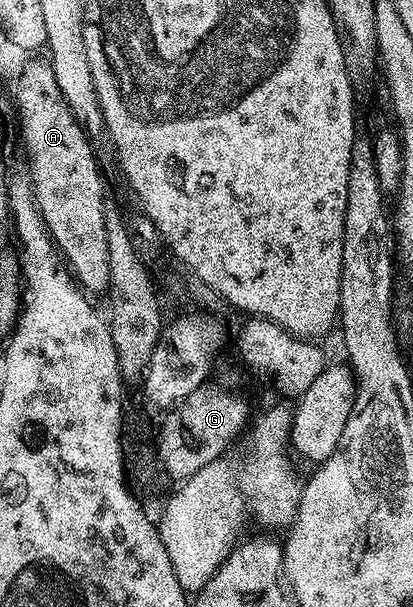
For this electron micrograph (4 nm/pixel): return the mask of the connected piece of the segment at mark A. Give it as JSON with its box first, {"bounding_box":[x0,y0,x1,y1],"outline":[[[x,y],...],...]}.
{"bounding_box":[17,60,109,294],"outline":[[[48,60],[29,61],[22,67],[21,74],[17,77],[17,113],[21,116],[21,137],[25,140],[25,153],[29,156],[29,169],[33,172],[33,197],[37,200],[35,208],[52,240],[63,250],[76,280],[86,290],[104,294],[109,288],[107,236],[103,223],[103,205],[107,191],[101,183],[101,171],[93,155],[94,144],[78,114],[69,106]]]}

